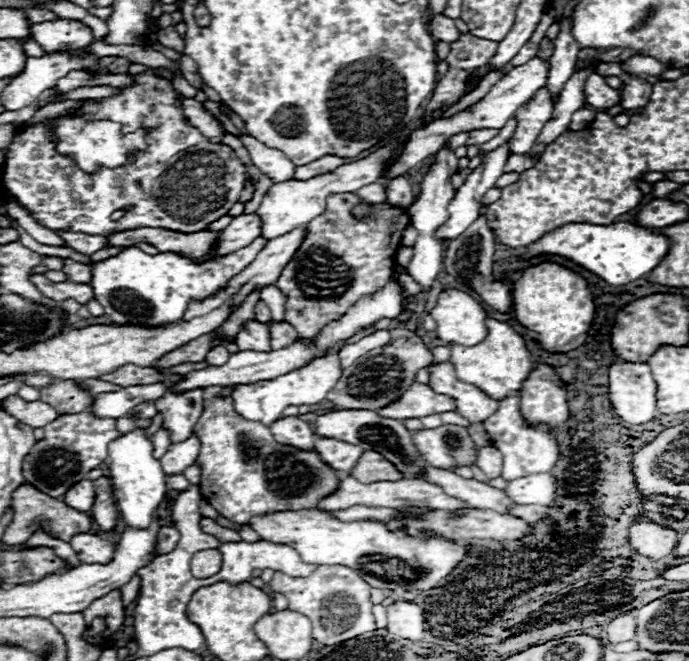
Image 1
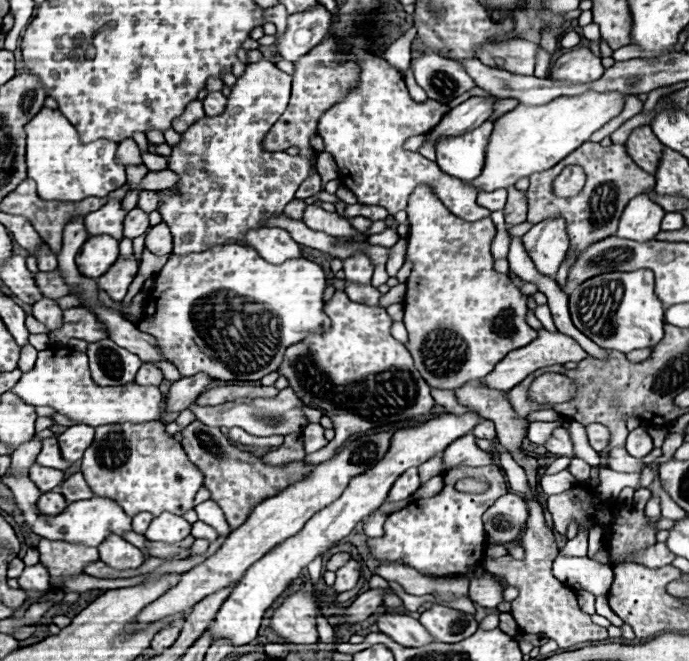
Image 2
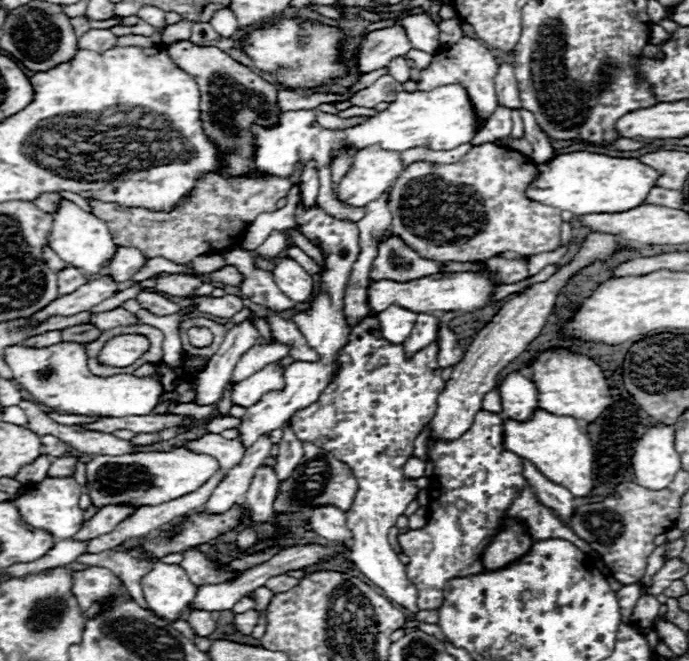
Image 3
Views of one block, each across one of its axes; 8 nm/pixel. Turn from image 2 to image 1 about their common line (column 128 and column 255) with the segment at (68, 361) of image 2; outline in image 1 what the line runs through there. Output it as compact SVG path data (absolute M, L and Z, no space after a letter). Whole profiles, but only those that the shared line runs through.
M326 356L318 358L300 372L290 372L288 376L280 376L276 380L268 382L256 382L256 384L246 384L240 386L234 392L234 410L244 416L246 420L262 422L264 426L270 426L274 420L280 418L282 410L286 406L302 406L302 404L318 404L326 398L326 394L334 388L336 380L340 378L342 368L340 368L340 358L338 356Z

